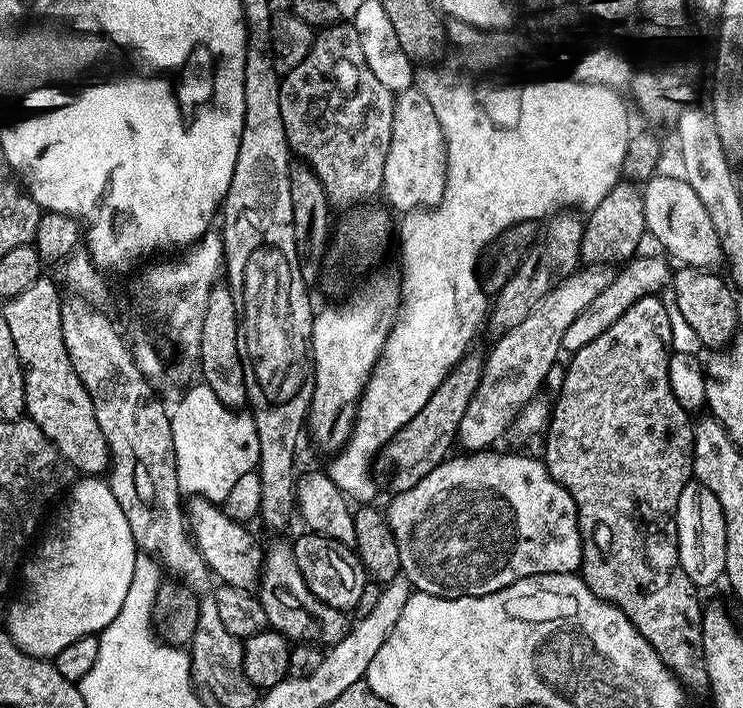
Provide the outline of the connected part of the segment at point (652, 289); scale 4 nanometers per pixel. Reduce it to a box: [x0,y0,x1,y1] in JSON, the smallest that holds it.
[560,255,670,354]

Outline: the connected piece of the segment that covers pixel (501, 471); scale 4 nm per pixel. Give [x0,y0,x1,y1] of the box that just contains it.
[386,450,582,600]

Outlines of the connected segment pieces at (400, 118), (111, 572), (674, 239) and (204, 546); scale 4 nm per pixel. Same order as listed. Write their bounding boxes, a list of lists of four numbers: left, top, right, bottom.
[[383,86,446,214],[7,474,138,660],[642,174,722,266],[186,496,265,588]]

